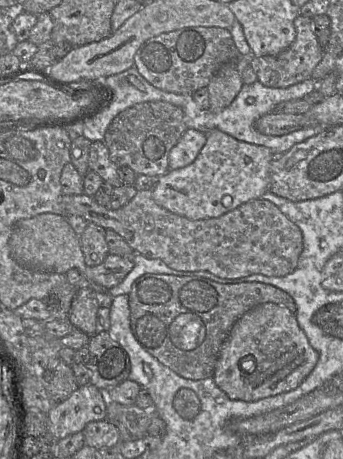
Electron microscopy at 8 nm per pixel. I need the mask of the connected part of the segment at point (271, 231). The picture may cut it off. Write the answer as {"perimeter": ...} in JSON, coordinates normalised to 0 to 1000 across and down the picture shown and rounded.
{"perimeter":[[[443,414],[399,416],[359,451],[327,458],[289,447],[274,429],[251,423],[184,429],[198,471],[233,471],[259,486],[347,510],[388,542],[434,564],[469,564],[490,582],[516,590],[606,590],[650,608],[691,608],[738,597],[822,603],[854,593],[880,549],[880,510],[796,442],[749,431],[720,438],[647,471],[612,477],[551,479],[461,447]]]}

